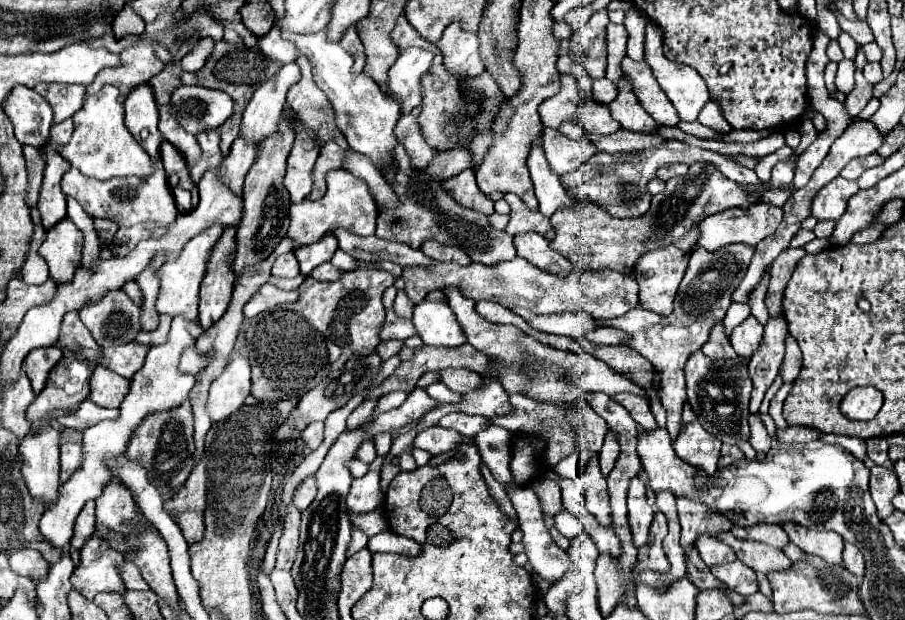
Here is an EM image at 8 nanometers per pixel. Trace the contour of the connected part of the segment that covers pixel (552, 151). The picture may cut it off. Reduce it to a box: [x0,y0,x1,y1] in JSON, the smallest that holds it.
[542,129,596,175]

